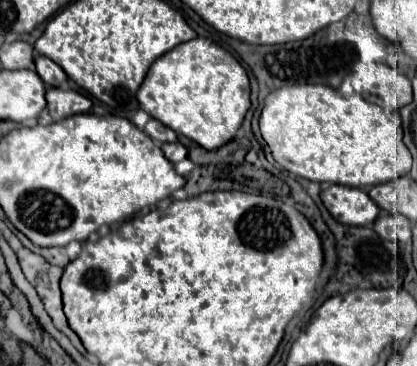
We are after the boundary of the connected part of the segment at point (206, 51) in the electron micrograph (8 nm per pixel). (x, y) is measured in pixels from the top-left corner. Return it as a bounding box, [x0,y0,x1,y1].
[136,37,250,151]

